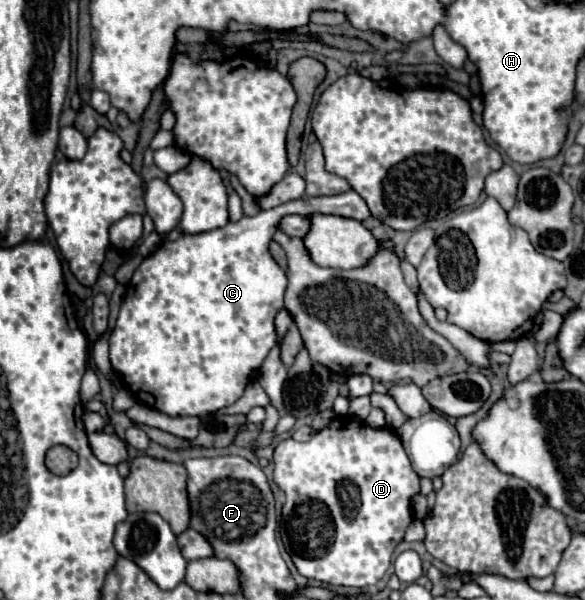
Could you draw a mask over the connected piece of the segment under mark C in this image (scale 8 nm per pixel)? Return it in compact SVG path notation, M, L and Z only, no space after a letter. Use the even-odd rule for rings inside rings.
M355 190L337 196L303 196L271 210L261 210L257 216L243 216L211 232L183 234L175 242L163 242L153 256L141 262L127 284L117 326L109 336L113 370L121 376L135 400L167 416L203 416L223 410L241 398L247 384L257 378L269 350L277 344L273 320L277 312L283 310L287 276L273 260L267 246L273 238L273 228L289 214L333 214L353 220L371 216L365 200Z

